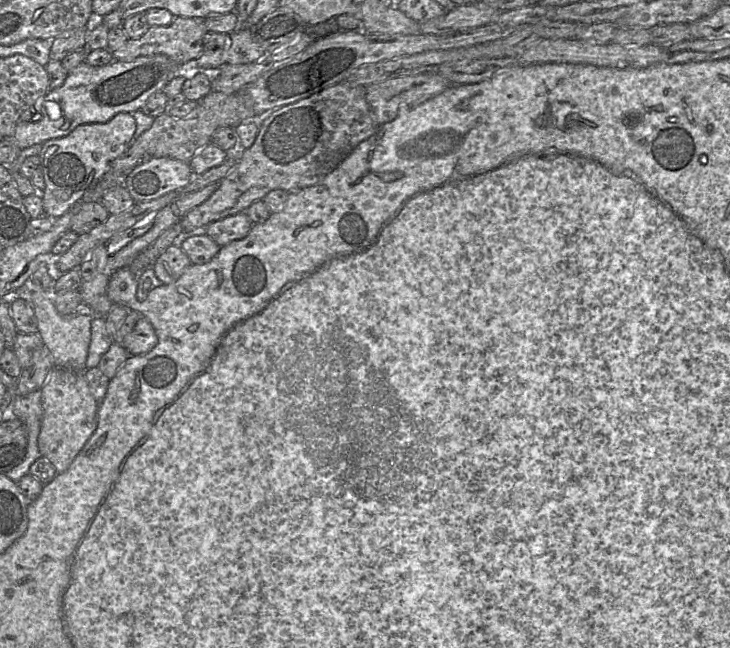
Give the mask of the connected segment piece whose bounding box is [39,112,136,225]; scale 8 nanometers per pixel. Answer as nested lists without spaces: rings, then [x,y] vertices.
[[[120,112],[105,123],[91,123],[77,126],[68,135],[50,139],[42,144],[39,153],[44,175],[45,189],[42,192],[44,215],[52,225],[56,219],[76,203],[85,193],[95,187],[111,163],[123,155],[131,145],[136,122],[131,113]]]

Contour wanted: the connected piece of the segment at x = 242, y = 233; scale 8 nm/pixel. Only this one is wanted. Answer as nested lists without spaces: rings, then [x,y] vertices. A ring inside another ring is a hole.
[[[239,212],[210,223],[204,233],[222,247],[234,240],[245,238],[252,225],[253,223],[246,213]]]

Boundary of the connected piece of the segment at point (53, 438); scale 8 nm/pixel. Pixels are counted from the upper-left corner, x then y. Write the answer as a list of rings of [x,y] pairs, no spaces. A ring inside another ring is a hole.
[[[54,367],[40,389],[43,417],[38,447],[58,473],[69,469],[97,428],[98,402],[93,397],[84,373]]]

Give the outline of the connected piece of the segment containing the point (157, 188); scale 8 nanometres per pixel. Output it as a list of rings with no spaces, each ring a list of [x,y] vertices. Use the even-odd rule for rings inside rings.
[[[148,158],[133,167],[124,187],[136,202],[150,201],[186,187],[194,174],[190,164],[172,158]]]

